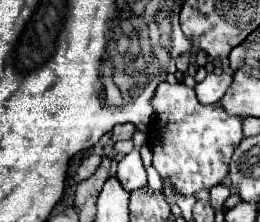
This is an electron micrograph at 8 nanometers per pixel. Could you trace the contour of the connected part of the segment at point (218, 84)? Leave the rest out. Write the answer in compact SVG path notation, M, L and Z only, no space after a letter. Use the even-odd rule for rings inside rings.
M209 73L201 83L195 85L195 93L197 93L197 99L203 105L211 105L217 103L223 97L223 93L227 91L229 85L231 85L231 75Z

